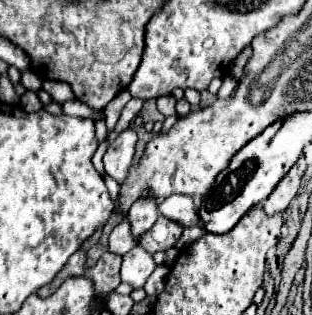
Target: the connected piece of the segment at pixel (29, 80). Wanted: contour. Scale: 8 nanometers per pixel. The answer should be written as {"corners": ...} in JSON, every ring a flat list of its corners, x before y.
{"corners":[[33,71,21,72,21,83,27,90,38,92,42,89,40,77,36,73,33,73]]}

